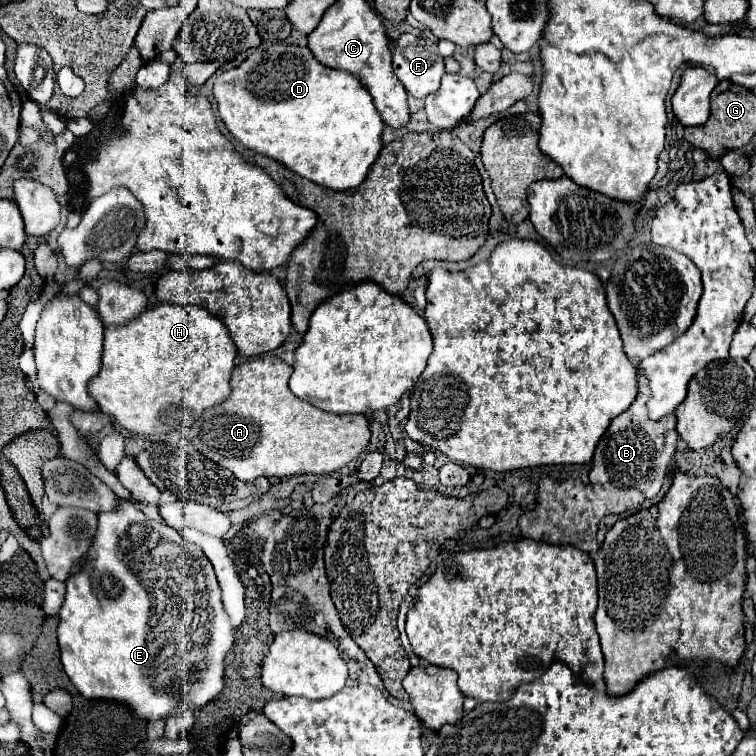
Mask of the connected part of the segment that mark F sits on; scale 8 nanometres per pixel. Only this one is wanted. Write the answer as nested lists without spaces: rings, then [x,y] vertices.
[[[405,32],[393,46],[393,70],[405,90],[415,98],[427,98],[439,88],[445,74],[443,56],[437,54],[435,42]]]

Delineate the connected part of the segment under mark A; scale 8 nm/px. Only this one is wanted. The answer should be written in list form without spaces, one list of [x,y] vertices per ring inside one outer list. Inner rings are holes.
[[[273,354],[239,364],[231,376],[231,396],[205,410],[203,416],[191,426],[191,442],[209,460],[231,470],[239,480],[255,480],[259,476],[289,478],[297,474],[323,474],[335,472],[355,460],[369,444],[371,432],[365,416],[337,416],[311,406],[309,402],[297,398],[289,390],[289,378],[293,368]]]

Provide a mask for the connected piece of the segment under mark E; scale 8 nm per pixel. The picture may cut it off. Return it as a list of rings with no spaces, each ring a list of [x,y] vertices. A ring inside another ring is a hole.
[[[117,498],[117,506],[111,512],[99,512],[97,514],[97,532],[95,538],[87,550],[85,564],[77,574],[71,574],[65,582],[67,594],[63,600],[63,606],[59,610],[59,628],[57,628],[57,638],[59,638],[59,648],[61,648],[61,662],[71,678],[71,682],[77,686],[79,692],[83,692],[85,698],[107,698],[107,700],[119,700],[131,706],[133,714],[145,720],[161,720],[167,718],[169,714],[175,714],[183,708],[201,708],[209,700],[217,698],[219,692],[223,690],[223,660],[229,648],[233,646],[233,630],[231,624],[227,622],[227,614],[221,606],[221,590],[213,572],[211,562],[207,556],[201,552],[199,546],[189,544],[177,530],[173,528],[161,528],[153,520],[149,520],[133,502]],[[161,614],[161,632],[151,632],[149,622],[153,616]]]

